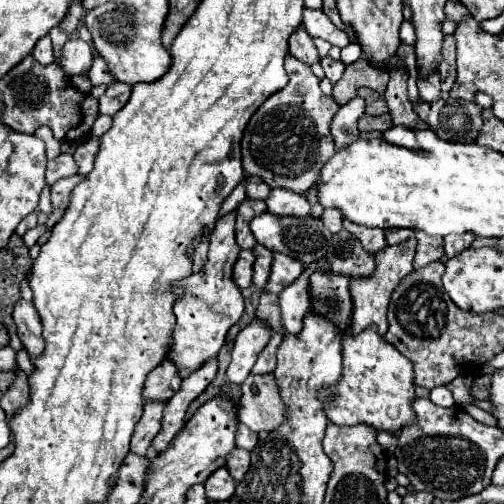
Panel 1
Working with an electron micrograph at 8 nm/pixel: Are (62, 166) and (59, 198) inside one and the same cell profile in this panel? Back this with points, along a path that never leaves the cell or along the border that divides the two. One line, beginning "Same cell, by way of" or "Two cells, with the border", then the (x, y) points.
Two cells, with the border (51, 186), (55, 185), (60, 179), (65, 179), (77, 174)

